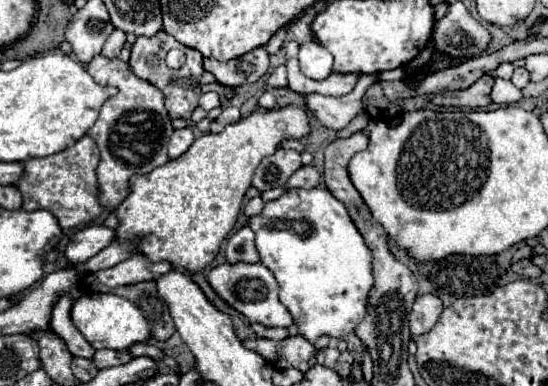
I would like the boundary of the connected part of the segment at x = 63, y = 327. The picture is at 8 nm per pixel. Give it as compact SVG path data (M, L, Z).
M77 285L71 291L59 295L59 299L51 311L49 327L53 333L57 333L67 343L71 355L83 357L83 359L93 359L95 349L91 349L91 345L87 345L87 341L83 341L83 335L75 329L75 325L71 321L71 305L75 303L75 299L79 295L81 295L81 291Z

